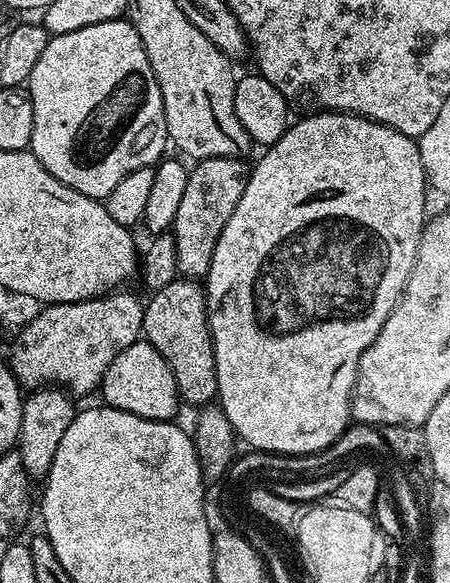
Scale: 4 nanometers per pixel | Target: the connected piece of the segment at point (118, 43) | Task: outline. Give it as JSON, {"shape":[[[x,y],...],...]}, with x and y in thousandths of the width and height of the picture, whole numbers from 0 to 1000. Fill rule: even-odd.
{"shape":[[[271,31],[220,38],[202,45],[184,45],[176,51],[158,51],[149,58],[131,58],[116,63],[104,72],[96,93],[89,94],[87,106],[80,106],[78,117],[69,120],[60,139],[60,156],[82,197],[82,218],[64,245],[64,254],[78,264],[84,278],[116,302],[131,305],[131,312],[158,319],[158,326],[176,326],[176,333],[193,333],[207,343],[231,345],[233,336],[247,333],[247,326],[256,326],[258,316],[269,307],[282,305],[282,298],[291,298],[291,292],[309,292],[311,288],[347,283],[369,266],[367,247],[371,254],[378,238],[371,209],[362,196],[362,161],[353,154],[353,141],[344,141],[344,127],[336,120],[336,106],[327,106],[327,93],[318,86],[318,72],[309,72],[309,58],[296,50],[284,33]]]}

